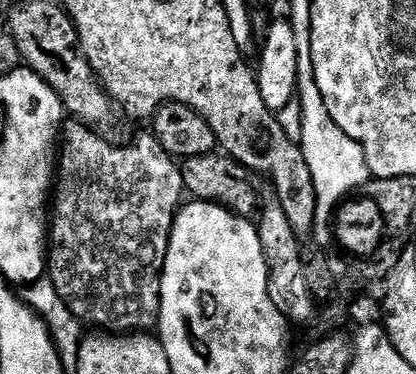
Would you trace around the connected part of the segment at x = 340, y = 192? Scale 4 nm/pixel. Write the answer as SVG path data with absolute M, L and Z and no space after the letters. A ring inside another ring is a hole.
M302 51L299 55L298 77L298 105L302 109L302 137L300 144L302 154L308 163L308 171L312 171L312 183L316 187L316 199L318 200L319 218L333 214L343 202L351 195L357 194L358 188L371 180L370 165L366 161L364 151L360 143L348 139L340 127L328 115L328 109L324 105L323 96L320 95L319 87L316 86L314 68L307 52Z

